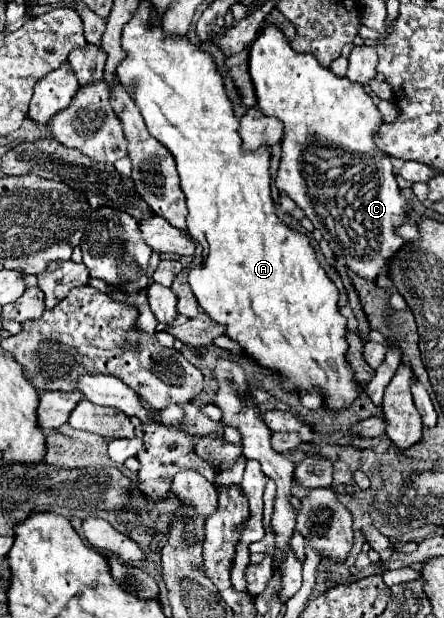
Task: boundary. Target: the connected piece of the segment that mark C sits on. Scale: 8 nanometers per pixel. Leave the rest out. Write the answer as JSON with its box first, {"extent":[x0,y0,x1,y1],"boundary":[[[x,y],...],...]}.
{"extent":[249,25,409,279],"boundary":[[[277,25],[263,27],[251,43],[249,73],[257,105],[263,115],[275,115],[285,125],[281,139],[281,165],[275,181],[279,191],[289,195],[297,207],[305,211],[315,229],[319,229],[329,241],[337,259],[341,259],[357,275],[377,279],[379,273],[387,269],[387,259],[391,259],[405,243],[395,235],[395,227],[405,221],[409,201],[405,201],[399,193],[391,157],[379,151],[373,143],[373,133],[381,125],[381,113],[371,95],[365,93],[359,83],[351,83],[347,77],[337,77],[331,69],[321,67],[313,55],[293,51],[289,39],[281,33],[281,29],[277,29]]]}

